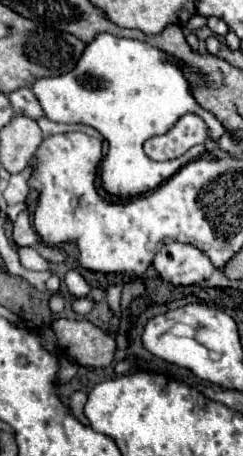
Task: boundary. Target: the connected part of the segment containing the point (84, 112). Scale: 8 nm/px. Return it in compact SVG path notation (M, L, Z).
M98 34L86 44L84 54L70 72L56 78L40 78L34 82L32 90L42 104L46 118L62 124L92 126L108 140L110 154L106 154L102 162L102 186L106 192L122 198L158 188L184 164L204 154L204 148L198 148L196 152L186 152L168 162L146 158L142 144L154 136L166 134L182 116L198 114L206 122L208 136L214 142L224 134L224 126L214 114L202 110L192 96L190 82L184 80L184 70L176 64L172 54L112 34Z

